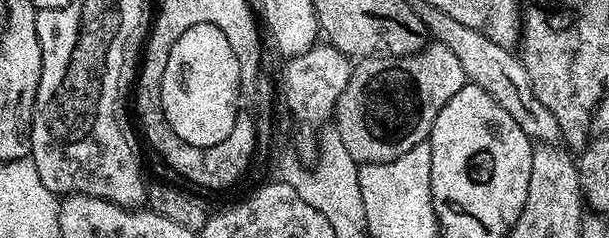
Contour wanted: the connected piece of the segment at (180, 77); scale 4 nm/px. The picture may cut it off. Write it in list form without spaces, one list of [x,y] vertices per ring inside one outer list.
[[[197,23],[197,27],[189,27],[173,43],[158,102],[172,131],[193,147],[213,147],[233,131],[235,108],[241,105],[239,68],[237,55],[233,55],[233,47],[229,47],[221,27]]]

